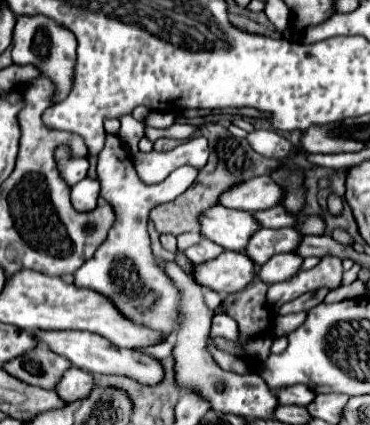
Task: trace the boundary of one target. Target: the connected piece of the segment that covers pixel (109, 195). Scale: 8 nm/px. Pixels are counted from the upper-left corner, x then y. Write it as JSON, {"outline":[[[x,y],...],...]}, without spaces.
{"outline":[[[107,133],[103,151],[97,157],[97,179],[101,183],[101,197],[115,211],[115,223],[99,251],[95,251],[95,255],[75,273],[77,287],[87,287],[107,295],[107,299],[115,303],[121,315],[133,323],[163,331],[167,337],[175,331],[175,327],[179,327],[179,307],[175,307],[179,291],[175,291],[175,283],[171,283],[169,275],[163,271],[151,251],[151,239],[147,233],[149,211],[187,191],[197,173],[199,171],[195,167],[179,167],[163,181],[163,185],[145,185],[137,177],[133,159],[129,157],[123,141],[117,135]]]}

